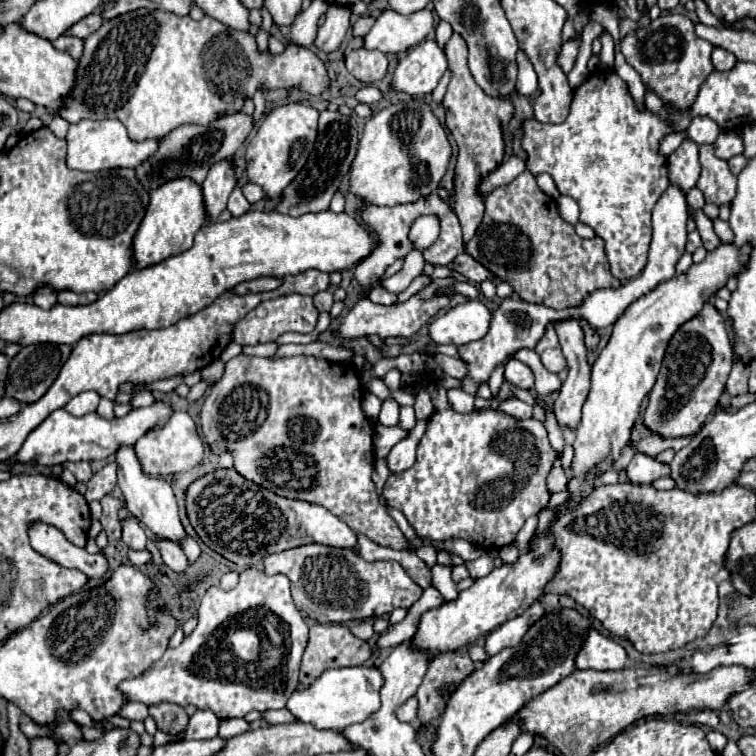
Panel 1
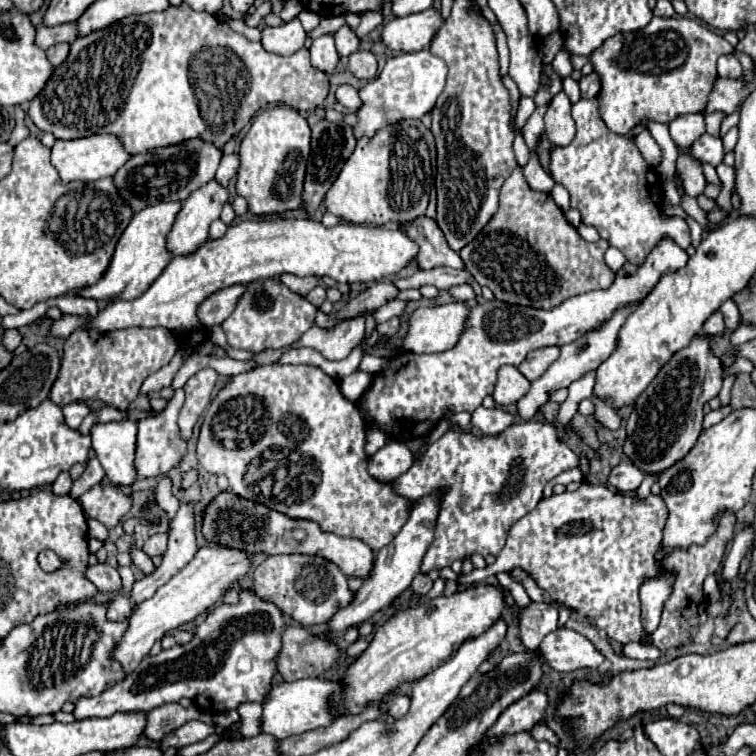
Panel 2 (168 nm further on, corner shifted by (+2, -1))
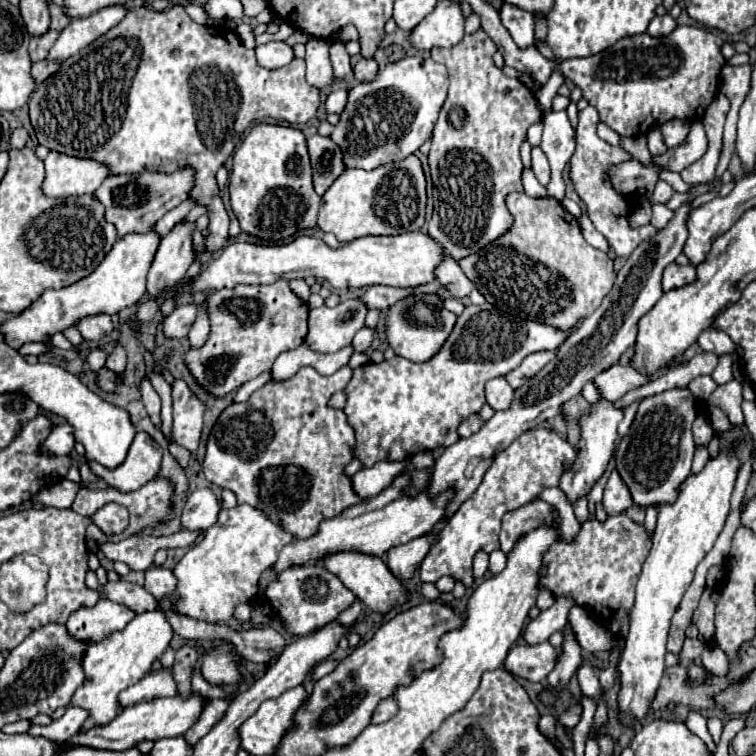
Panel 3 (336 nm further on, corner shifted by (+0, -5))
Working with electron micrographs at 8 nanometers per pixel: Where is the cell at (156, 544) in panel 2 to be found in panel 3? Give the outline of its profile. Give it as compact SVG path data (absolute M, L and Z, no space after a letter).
M135 534L127 540L121 542L107 542L101 546L101 552L113 560L113 562L123 562L131 570L147 570L153 566L153 556L159 548L169 548L171 542L165 536L155 538L155 536L145 536L145 534Z

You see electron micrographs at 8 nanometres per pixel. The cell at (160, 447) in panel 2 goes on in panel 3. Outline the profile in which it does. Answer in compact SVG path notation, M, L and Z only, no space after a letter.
M137 432L127 452L127 458L121 466L109 470L99 462L89 460L89 468L97 478L105 480L111 488L119 492L133 492L157 476L159 462L161 448L145 432Z

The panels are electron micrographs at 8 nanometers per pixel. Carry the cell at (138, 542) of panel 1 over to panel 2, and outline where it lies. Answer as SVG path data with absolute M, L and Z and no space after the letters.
M135 544L131 546L131 558L133 558L133 564L135 564L139 570L143 570L145 574L151 574L151 572L155 570L155 566L153 566L153 562L151 562L151 556L145 554L143 550L139 550Z

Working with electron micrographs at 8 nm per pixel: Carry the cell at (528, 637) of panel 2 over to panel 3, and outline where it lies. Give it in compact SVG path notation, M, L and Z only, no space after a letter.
M559 596L555 598L555 604L549 610L543 610L535 620L531 620L525 628L525 640L529 644L539 644L547 642L553 632L559 632L567 624L569 610L575 606L573 598Z

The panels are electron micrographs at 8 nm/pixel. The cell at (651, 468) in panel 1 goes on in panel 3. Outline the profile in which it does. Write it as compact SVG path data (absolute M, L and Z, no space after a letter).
M611 470L609 480L605 484L605 494L603 494L603 510L607 514L621 514L631 506L633 506L633 500L627 486L619 478L619 472Z

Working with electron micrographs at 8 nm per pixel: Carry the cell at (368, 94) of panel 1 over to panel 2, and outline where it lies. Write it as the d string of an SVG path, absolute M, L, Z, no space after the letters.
M349 84L337 88L337 100L349 110L357 110L357 106L361 106L361 98L357 98L357 90Z

